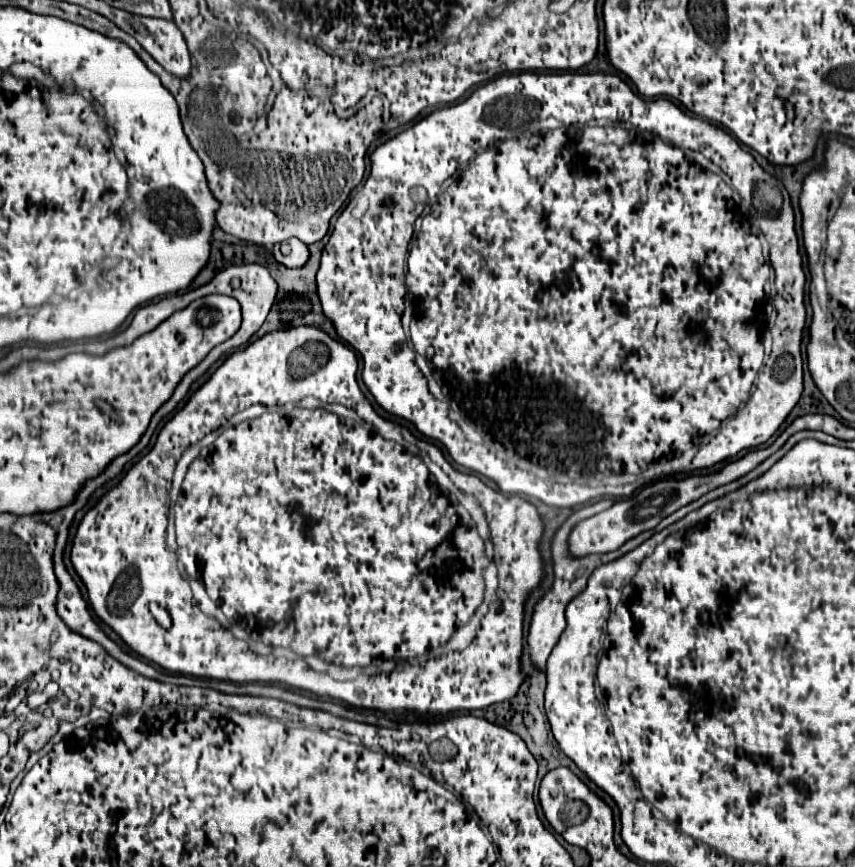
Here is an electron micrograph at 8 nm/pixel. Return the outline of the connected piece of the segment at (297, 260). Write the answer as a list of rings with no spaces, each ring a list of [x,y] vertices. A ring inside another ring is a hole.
[[[286,239],[278,245],[274,245],[274,257],[278,263],[282,263],[284,267],[304,267],[304,263],[308,261],[310,257],[310,251],[308,251],[308,245],[302,243],[300,239]]]

